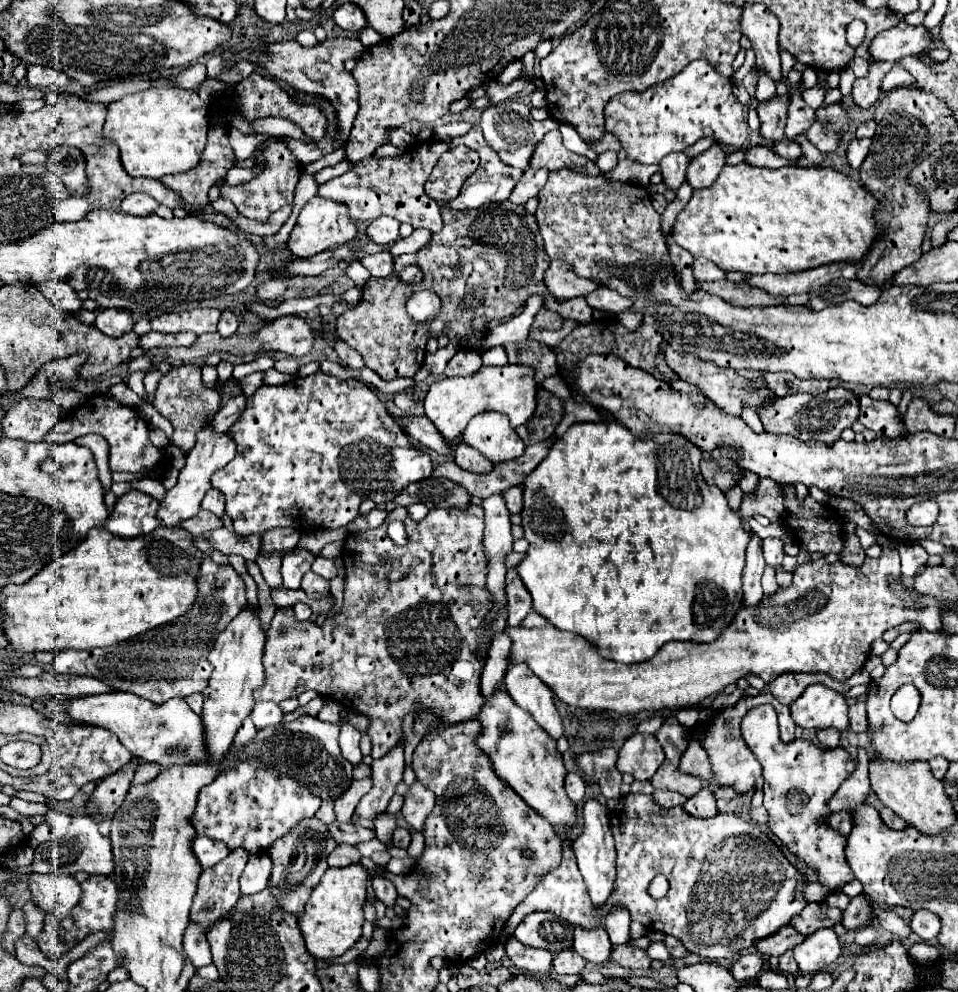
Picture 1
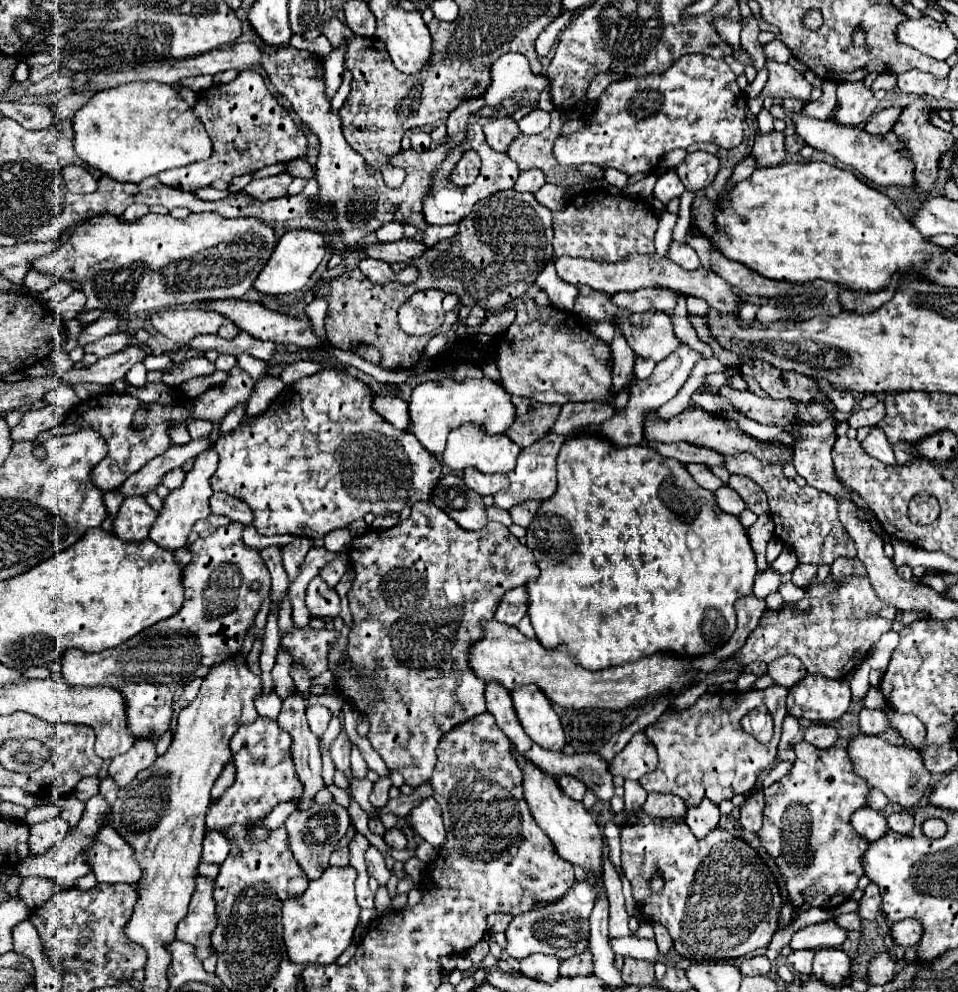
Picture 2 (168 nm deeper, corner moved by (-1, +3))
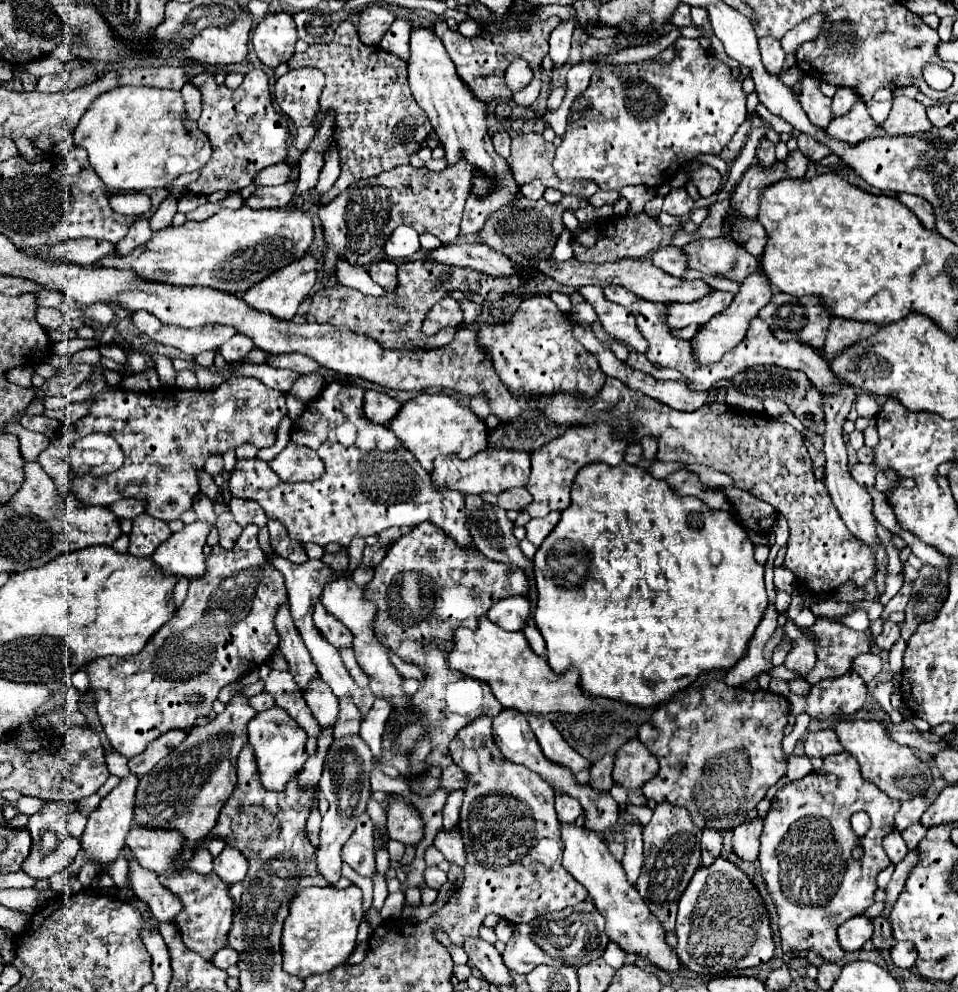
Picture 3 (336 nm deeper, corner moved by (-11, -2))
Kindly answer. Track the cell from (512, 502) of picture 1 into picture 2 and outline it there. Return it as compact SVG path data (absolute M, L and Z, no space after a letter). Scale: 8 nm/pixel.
M528 501L526 505L516 505L514 509L510 509L510 515L512 515L512 519L514 519L516 525L520 525L520 527L526 529L530 525L532 517L536 515L538 507L540 507L538 501Z

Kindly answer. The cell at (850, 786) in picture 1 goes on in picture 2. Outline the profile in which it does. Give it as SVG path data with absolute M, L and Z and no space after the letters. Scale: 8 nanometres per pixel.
M870 789L870 805L868 805L868 807L876 809L876 811L882 811L888 803L890 803L890 801L888 801L886 795L882 795L882 793L876 791L876 789Z

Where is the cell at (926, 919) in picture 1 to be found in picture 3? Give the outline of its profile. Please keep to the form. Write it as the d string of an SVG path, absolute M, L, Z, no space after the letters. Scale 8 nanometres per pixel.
M896 942L890 956L898 968L912 968L916 962L916 948L912 942Z

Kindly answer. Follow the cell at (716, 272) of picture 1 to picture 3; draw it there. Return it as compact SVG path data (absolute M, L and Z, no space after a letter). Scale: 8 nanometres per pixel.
M662 246L652 254L652 262L666 270L672 276L684 276L690 268L688 268L688 256L684 254L682 248L676 246Z

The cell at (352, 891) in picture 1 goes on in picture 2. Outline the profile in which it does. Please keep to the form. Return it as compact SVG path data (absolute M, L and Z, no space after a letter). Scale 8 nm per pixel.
M328 867L320 879L310 881L308 889L302 895L290 897L284 903L284 943L292 963L330 965L350 945L360 915L360 907L354 895L354 879L356 873L350 867Z

